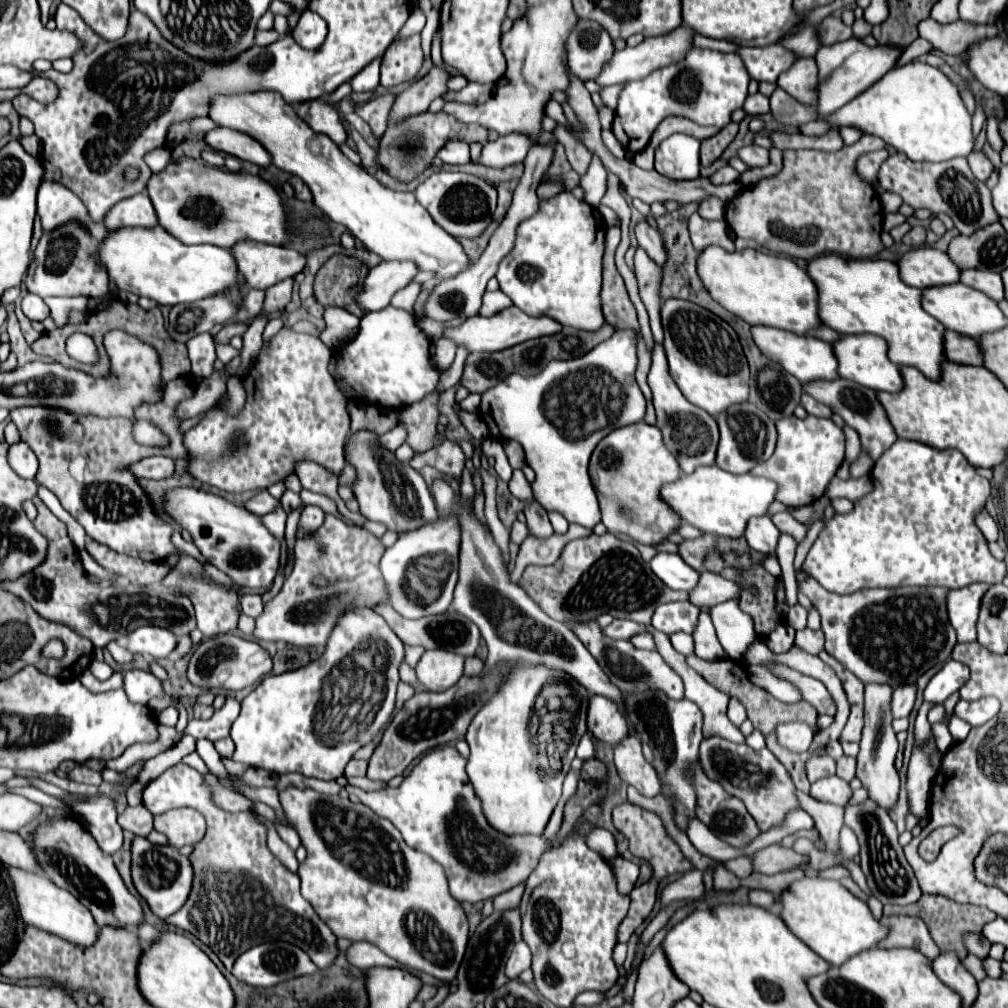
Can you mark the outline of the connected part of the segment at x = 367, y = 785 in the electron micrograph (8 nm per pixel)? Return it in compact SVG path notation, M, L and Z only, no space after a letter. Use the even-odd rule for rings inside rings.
M352 777L348 779L348 783L363 790L381 790L387 786L387 784L375 784L373 780L369 780L367 777Z

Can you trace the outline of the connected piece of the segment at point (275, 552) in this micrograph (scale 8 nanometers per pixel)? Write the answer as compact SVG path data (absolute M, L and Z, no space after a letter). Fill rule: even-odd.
M179 488L167 492L165 508L185 530L191 532L195 546L213 566L231 576L239 586L265 588L273 582L281 560L281 544L267 532L259 518L245 508L239 508L221 496L205 490Z

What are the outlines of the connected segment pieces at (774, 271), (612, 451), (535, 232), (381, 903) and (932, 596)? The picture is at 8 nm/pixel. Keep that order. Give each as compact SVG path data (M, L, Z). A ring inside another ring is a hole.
M707 248L699 254L699 276L713 300L751 326L771 326L805 336L823 324L819 318L817 286L807 270L797 266L791 258L749 248L743 252Z
M639 422L605 436L591 456L589 476L599 494L601 522L611 534L625 534L639 544L657 546L679 530L681 516L661 498L661 488L679 480L681 468L665 448L657 426Z
M561 192L549 200L541 200L533 216L525 218L517 226L513 250L499 262L495 278L501 290L513 300L517 308L527 314L543 314L557 320L563 326L573 326L579 330L593 330L603 326L603 314L599 308L599 288L601 288L601 256L605 242L605 224L597 208L583 200L573 198L571 192Z
M289 786L279 792L279 800L285 816L301 836L301 844L307 848L307 860L299 864L297 870L301 876L301 892L335 936L355 942L369 940L387 956L409 968L421 970L439 980L453 980L467 948L469 924L461 904L449 894L443 866L439 866L431 856L409 848L389 820L377 816L363 804L353 804L351 800L341 798L339 794L327 796L311 788L299 790ZM411 912L415 918L413 934L407 930L407 918Z
M805 572L799 590L817 606L821 614L821 630L825 634L825 652L839 660L865 684L887 684L897 688L901 684L915 684L917 678L937 664L949 660L957 644L955 628L947 616L947 588L943 586L901 586L901 588L863 588L853 594L835 594L825 590L815 578Z

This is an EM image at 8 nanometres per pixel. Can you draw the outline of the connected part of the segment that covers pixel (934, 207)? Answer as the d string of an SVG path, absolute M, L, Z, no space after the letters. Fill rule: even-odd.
M893 152L881 164L877 180L881 188L895 192L911 208L927 208L931 214L947 214L959 234L971 236L977 230L999 222L999 216L991 204L989 188L975 180L967 160L947 160L947 162L911 162L903 152Z

